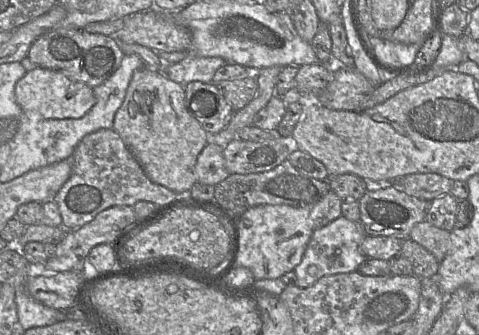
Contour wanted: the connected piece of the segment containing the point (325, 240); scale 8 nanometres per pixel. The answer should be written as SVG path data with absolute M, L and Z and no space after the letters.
M343 216L322 228L314 229L301 262L293 270L297 277L295 286L309 288L321 277L357 271L366 259L361 251L361 243L365 236L360 223Z

